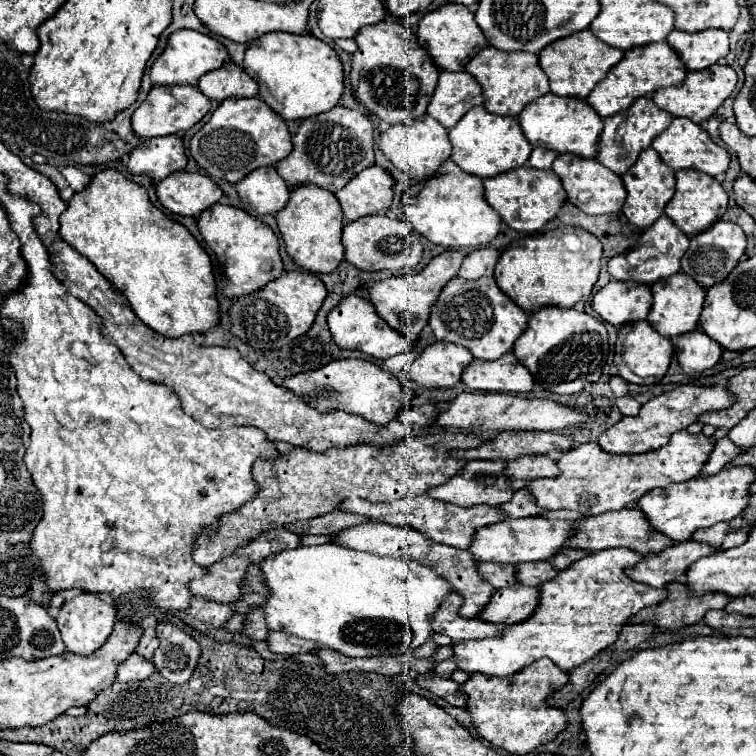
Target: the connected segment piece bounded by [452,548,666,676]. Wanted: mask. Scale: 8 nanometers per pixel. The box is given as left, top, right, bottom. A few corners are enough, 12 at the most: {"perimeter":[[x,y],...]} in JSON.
{"perimeter":[[592,552],[542,582],[538,608],[456,642],[466,674],[544,656],[572,670],[666,590],[624,574],[640,554]]}

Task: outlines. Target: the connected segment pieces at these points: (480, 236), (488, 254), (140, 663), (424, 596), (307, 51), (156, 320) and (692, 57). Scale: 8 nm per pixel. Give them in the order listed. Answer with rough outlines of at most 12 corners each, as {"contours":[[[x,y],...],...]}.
{"contours":[[[452,160],[404,194],[408,224],[440,246],[486,246],[500,214]],[[474,250],[464,258],[458,276],[478,280],[492,276],[500,252]],[[134,652],[118,666],[120,682],[140,682],[156,672]],[[338,544],[264,558],[268,630],[412,654],[452,592]],[[270,32],[244,70],[284,120],[334,106],[338,54],[312,34]],[[110,168],[60,236],[158,334],[218,324],[210,256]],[[672,30],[666,40],[688,70],[728,54],[728,32]]]}

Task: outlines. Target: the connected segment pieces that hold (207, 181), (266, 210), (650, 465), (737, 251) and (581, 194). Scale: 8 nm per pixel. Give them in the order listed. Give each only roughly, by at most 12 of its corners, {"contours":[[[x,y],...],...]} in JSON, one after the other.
{"contours":[[[180,170],[158,182],[160,204],[196,218],[222,190],[204,174]],[[258,168],[236,184],[244,208],[276,214],[288,186],[276,168]],[[686,432],[614,456],[586,442],[528,482],[544,510],[596,516],[696,478],[714,442]],[[734,222],[690,240],[682,272],[704,288],[722,282],[746,250]],[[558,154],[552,170],[586,214],[620,212],[626,188],[596,160]]]}

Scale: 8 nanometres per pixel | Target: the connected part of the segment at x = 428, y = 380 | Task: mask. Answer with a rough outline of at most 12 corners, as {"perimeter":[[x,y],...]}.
{"perimeter":[[434,342],[410,376],[424,388],[452,388],[474,356]]}

